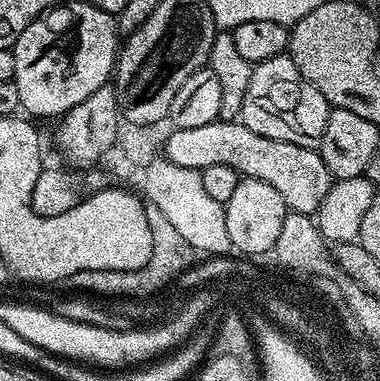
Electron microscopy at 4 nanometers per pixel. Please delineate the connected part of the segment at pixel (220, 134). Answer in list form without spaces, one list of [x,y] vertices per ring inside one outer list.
[[[218,121],[199,125],[199,129],[174,129],[165,138],[163,150],[165,150],[163,151],[164,158],[170,159],[175,165],[184,167],[200,169],[207,165],[231,165],[231,169],[235,169],[238,176],[246,179],[258,179],[271,185],[271,189],[275,189],[275,193],[279,193],[279,197],[283,197],[289,211],[304,215],[313,215],[319,209],[319,205],[323,205],[323,197],[327,197],[329,186],[335,181],[329,174],[320,150],[303,145],[291,145],[291,141],[275,141],[271,137],[263,137],[259,133],[247,129],[240,121]]]

